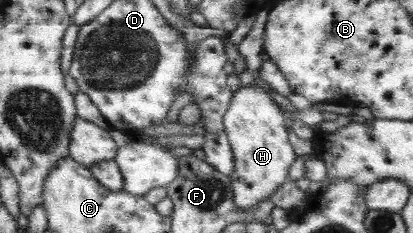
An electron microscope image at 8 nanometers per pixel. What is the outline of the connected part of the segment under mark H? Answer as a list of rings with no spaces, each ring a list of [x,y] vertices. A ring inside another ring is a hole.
[[[241,85],[232,98],[223,118],[224,129],[231,145],[235,167],[231,171],[233,202],[239,210],[249,210],[273,196],[273,192],[287,181],[289,166],[298,157],[287,138],[289,125],[282,109],[261,86]]]

